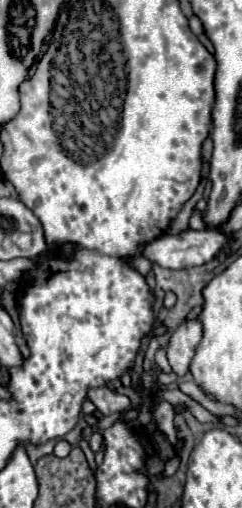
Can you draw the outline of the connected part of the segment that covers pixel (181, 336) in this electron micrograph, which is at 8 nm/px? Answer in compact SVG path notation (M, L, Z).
M183 321L169 337L169 365L173 373L183 377L189 371L189 363L195 355L195 347L201 341L201 323L199 321Z

